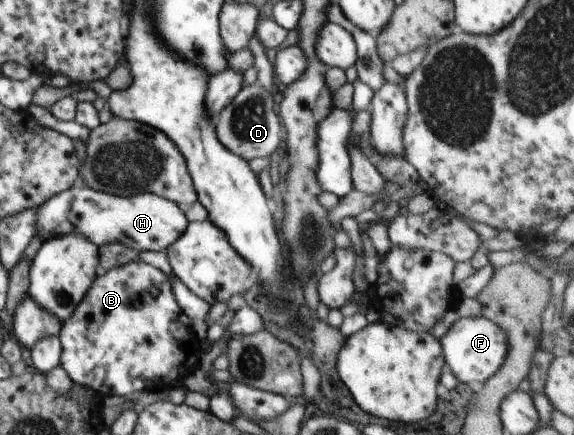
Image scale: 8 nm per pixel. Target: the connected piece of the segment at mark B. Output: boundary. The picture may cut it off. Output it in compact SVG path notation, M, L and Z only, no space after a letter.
M134 260L126 265L112 268L107 272L100 272L92 282L90 289L86 292L84 299L78 304L78 307L65 319L58 337L61 341L61 362L60 366L68 373L74 384L80 385L91 393L98 393L104 396L120 395L120 397L130 397L132 393L156 388L170 388L171 383L182 378L185 372L189 369L192 358L189 350L189 336L187 327L178 320L178 316L182 313L179 303L176 301L176 296L172 291L170 275L155 268L151 264L141 260Z

